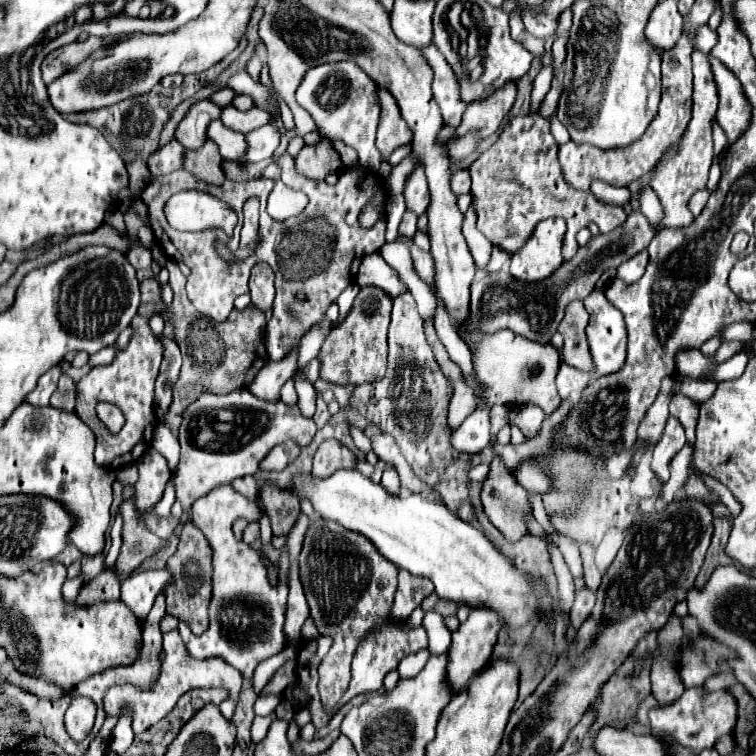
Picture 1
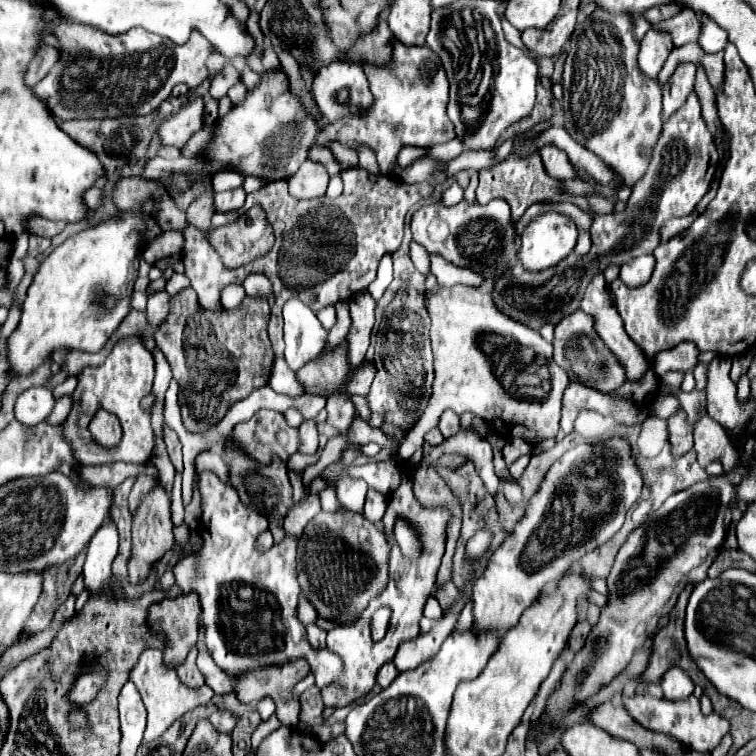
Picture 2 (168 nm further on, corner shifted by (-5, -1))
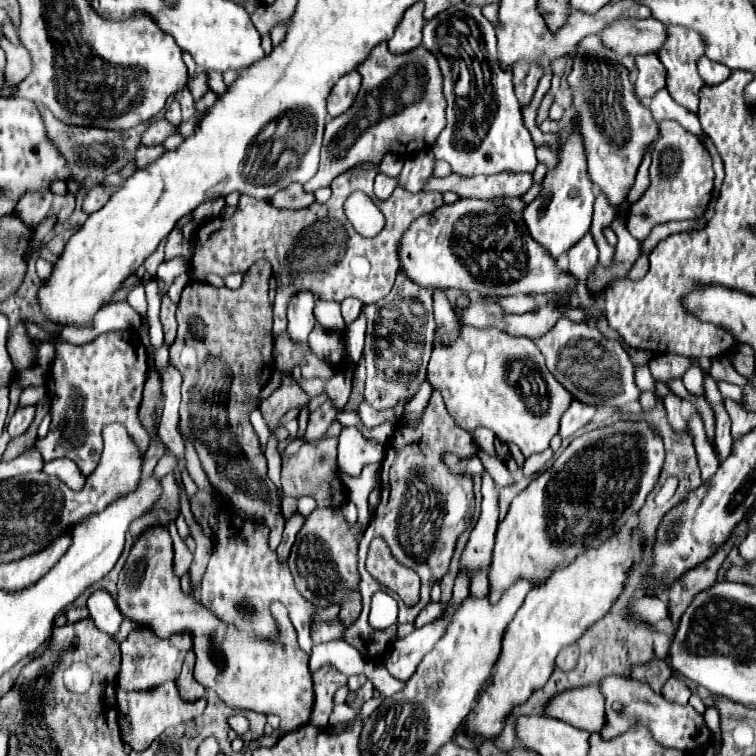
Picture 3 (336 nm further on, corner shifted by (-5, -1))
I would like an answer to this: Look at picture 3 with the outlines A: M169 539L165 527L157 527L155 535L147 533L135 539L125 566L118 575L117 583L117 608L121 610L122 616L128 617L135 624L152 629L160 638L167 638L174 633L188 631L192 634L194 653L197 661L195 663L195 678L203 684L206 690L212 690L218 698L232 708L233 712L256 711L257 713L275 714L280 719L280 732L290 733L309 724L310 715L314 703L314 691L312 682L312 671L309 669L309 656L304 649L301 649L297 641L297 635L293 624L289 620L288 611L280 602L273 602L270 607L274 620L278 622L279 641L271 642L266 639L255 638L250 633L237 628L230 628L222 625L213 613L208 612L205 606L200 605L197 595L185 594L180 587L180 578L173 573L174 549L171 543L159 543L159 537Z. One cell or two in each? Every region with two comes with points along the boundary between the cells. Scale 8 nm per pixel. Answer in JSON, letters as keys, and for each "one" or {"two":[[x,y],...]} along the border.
{"A":"one"}

